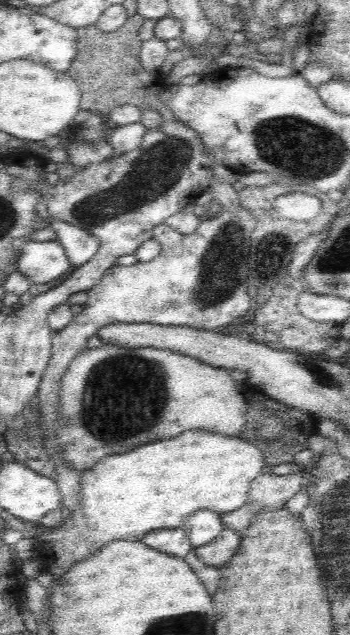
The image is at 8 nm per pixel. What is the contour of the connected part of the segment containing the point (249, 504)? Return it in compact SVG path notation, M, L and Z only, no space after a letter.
M292 464L292 471L288 476L276 476L265 471L248 486L248 498L246 502L232 512L220 515L224 528L242 534L249 526L252 518L262 508L282 508L304 486L308 474L306 469Z

